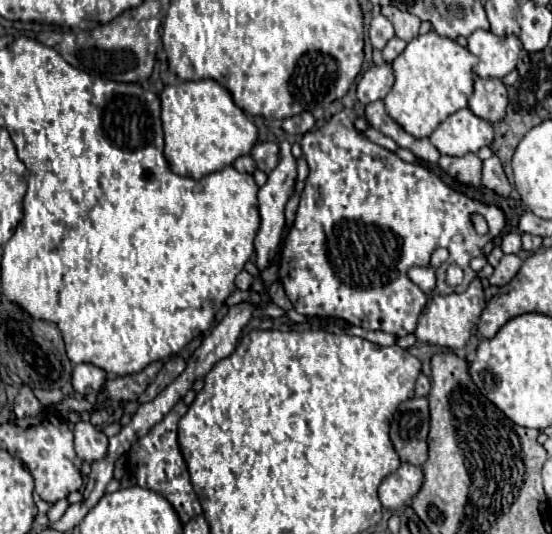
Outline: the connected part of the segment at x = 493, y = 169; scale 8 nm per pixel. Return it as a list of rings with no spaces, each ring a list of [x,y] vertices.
[[[497,155],[483,161],[483,185],[503,197],[509,197],[511,193],[511,185],[503,173],[503,165]]]

